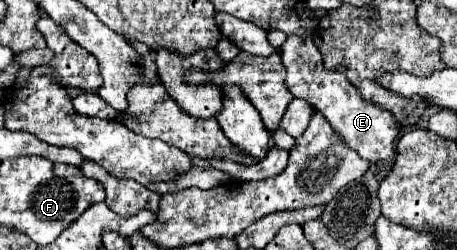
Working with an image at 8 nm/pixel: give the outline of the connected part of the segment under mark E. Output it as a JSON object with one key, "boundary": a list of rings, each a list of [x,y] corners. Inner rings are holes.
{"boundary":[[[309,32],[305,34],[289,34],[285,44],[281,46],[281,58],[283,66],[287,70],[285,84],[289,92],[297,98],[307,100],[315,110],[319,110],[335,134],[353,148],[361,158],[369,160],[371,164],[387,162],[395,158],[395,140],[401,134],[401,126],[397,124],[393,112],[385,110],[381,104],[365,100],[359,90],[345,78],[341,72],[325,70],[321,54],[317,46],[313,44],[313,36]]]}

